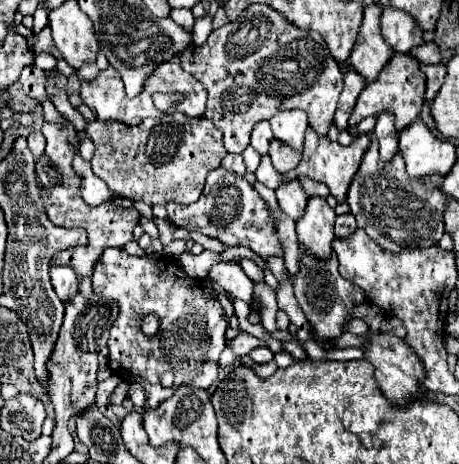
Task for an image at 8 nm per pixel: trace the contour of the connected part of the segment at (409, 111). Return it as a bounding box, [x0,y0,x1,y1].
[348,52,426,130]

